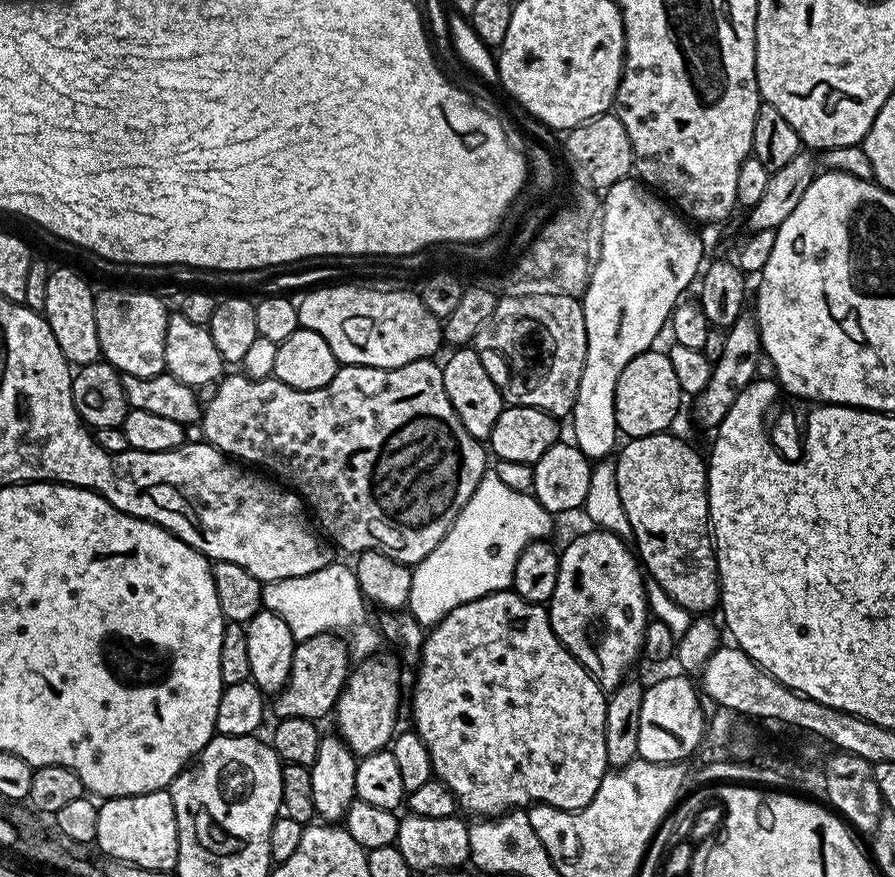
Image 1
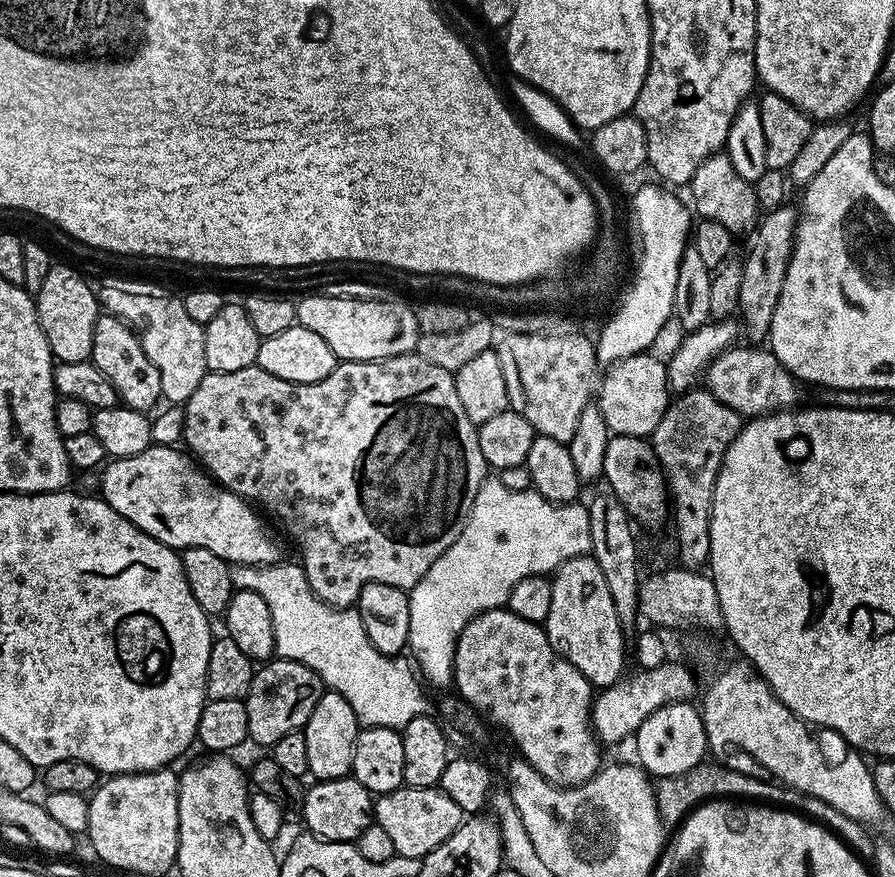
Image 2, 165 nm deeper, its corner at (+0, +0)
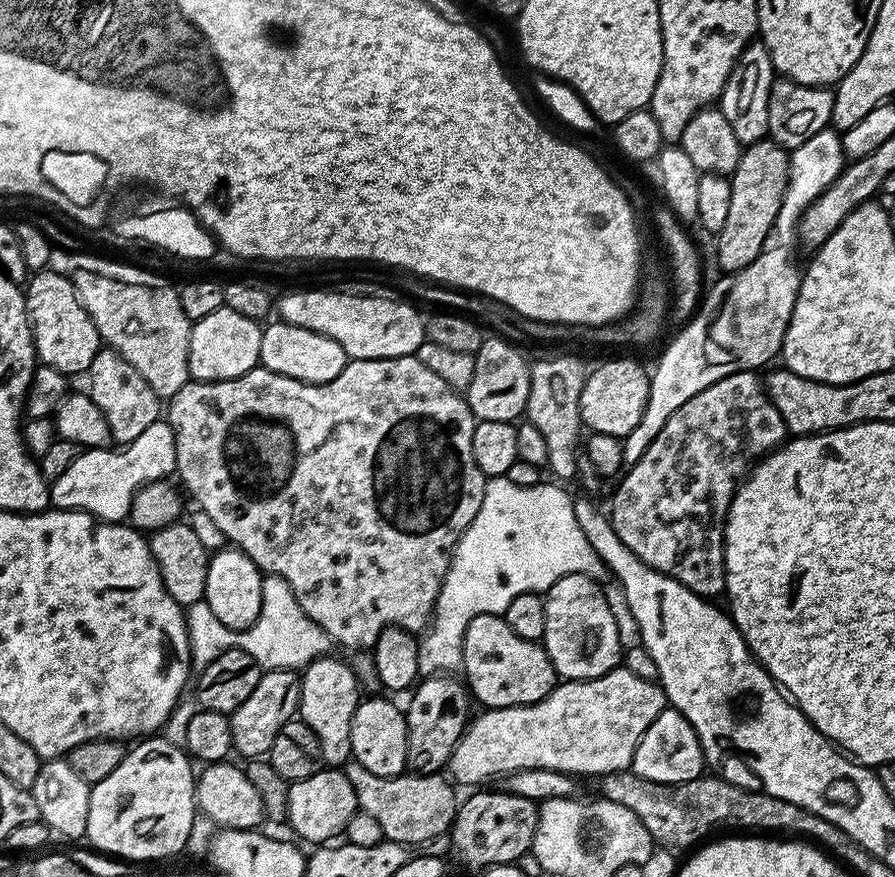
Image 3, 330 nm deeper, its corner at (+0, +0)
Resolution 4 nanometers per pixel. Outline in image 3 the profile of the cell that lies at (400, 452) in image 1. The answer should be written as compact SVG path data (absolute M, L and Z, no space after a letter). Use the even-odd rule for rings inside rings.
M415 354L381 360L349 359L342 374L325 384L307 384L286 378L263 366L251 368L238 378L218 382L189 379L188 384L167 401L166 419L176 435L179 483L188 487L189 494L196 499L195 507L208 514L225 534L227 543L246 553L260 567L261 573L282 577L290 590L294 590L298 606L302 606L305 614L322 626L339 647L341 644L360 654L375 649L376 640L387 628L401 628L413 634L427 629L456 543L470 526L474 514L478 514L478 506L482 506L486 478L474 462L474 430L478 421L467 399L442 382L434 370L426 370Z

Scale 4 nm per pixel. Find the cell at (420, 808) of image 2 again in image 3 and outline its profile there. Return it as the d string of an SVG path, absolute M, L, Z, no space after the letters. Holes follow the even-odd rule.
M355 762L343 765L342 771L350 778L350 786L354 786L359 811L370 814L377 820L386 840L409 846L422 846L428 840L443 836L451 829L456 817L458 795L456 796L455 792L457 789L443 775L379 776L370 774L366 766Z

